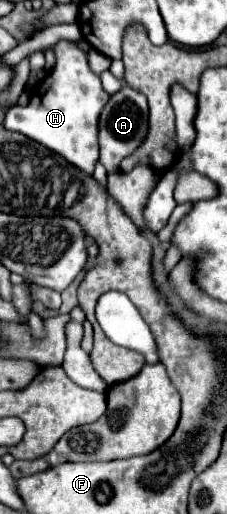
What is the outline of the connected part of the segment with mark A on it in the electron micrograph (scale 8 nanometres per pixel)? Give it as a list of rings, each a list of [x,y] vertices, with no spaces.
[[[124,87],[112,95],[112,101],[104,107],[100,115],[100,163],[106,167],[108,173],[120,171],[120,161],[132,155],[148,135],[148,103],[146,95],[132,87]]]

